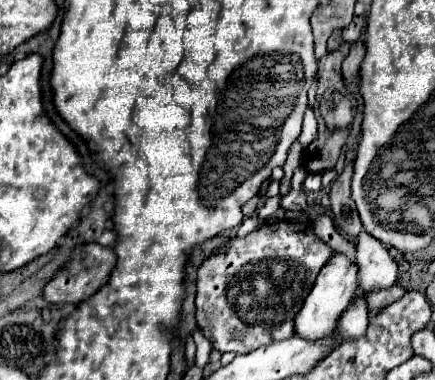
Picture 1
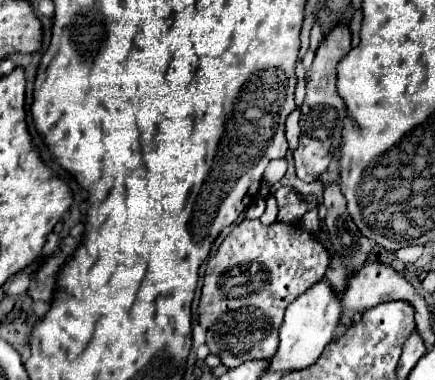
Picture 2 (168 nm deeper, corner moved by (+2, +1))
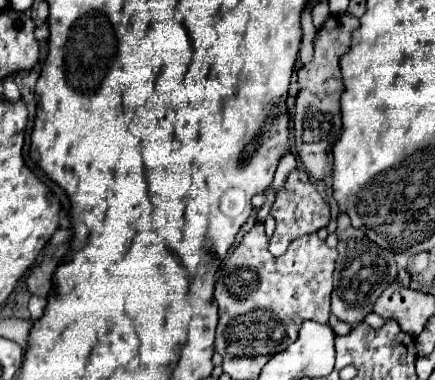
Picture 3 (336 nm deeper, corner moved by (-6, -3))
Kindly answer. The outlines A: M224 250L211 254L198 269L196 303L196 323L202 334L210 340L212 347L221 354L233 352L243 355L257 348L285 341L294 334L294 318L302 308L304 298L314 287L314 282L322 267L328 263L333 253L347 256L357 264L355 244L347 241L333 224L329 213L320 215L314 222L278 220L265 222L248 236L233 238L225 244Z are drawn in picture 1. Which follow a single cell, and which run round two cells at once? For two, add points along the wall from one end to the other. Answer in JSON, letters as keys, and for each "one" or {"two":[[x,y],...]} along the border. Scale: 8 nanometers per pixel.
{"A":{"two":[[313,222],[313,231],[334,252]]}}

